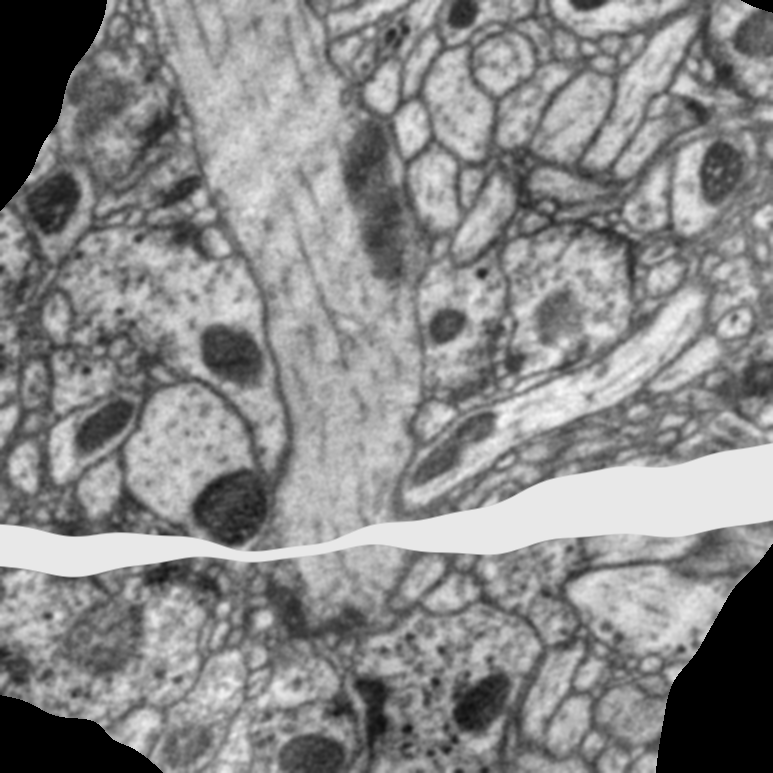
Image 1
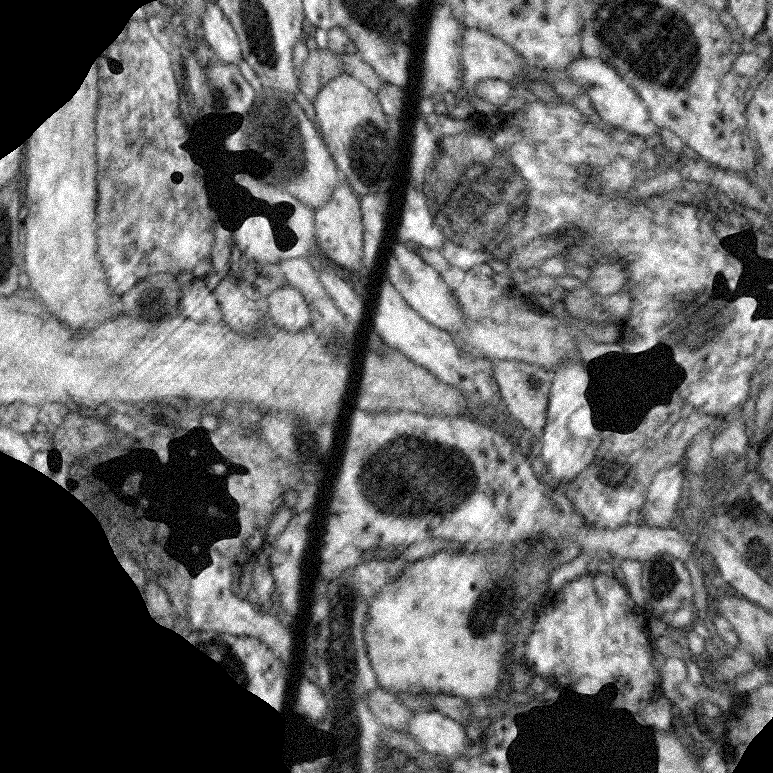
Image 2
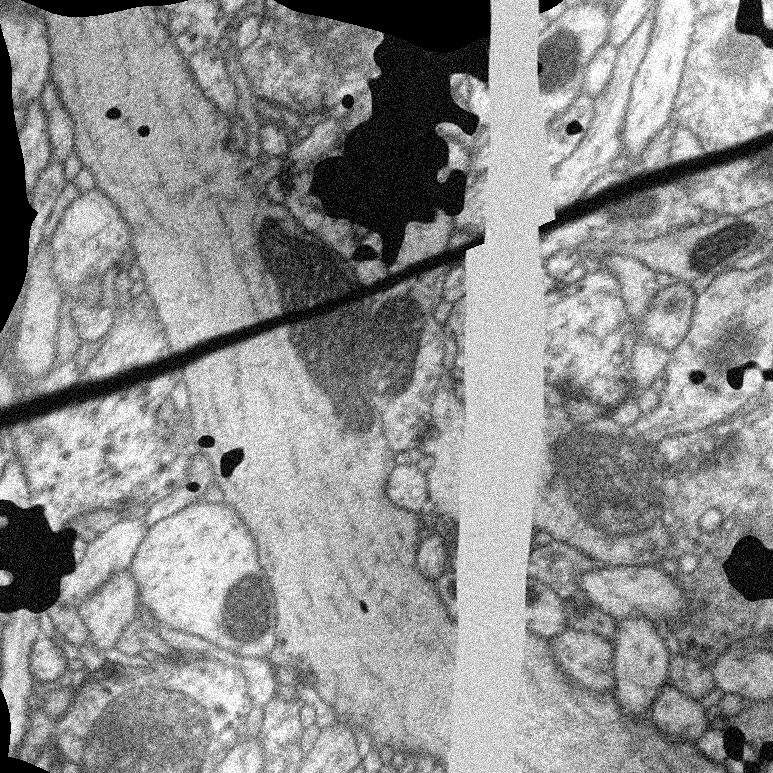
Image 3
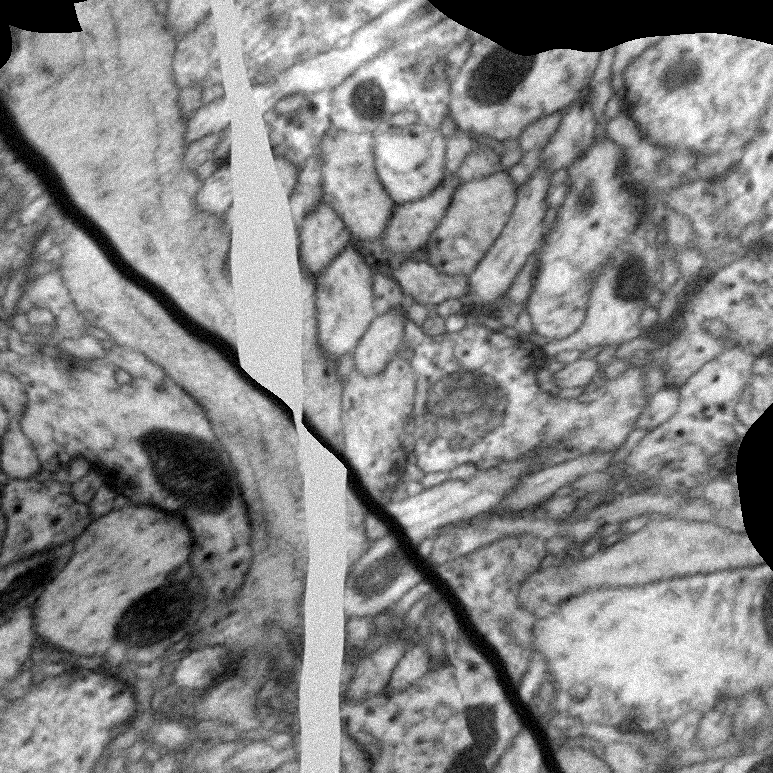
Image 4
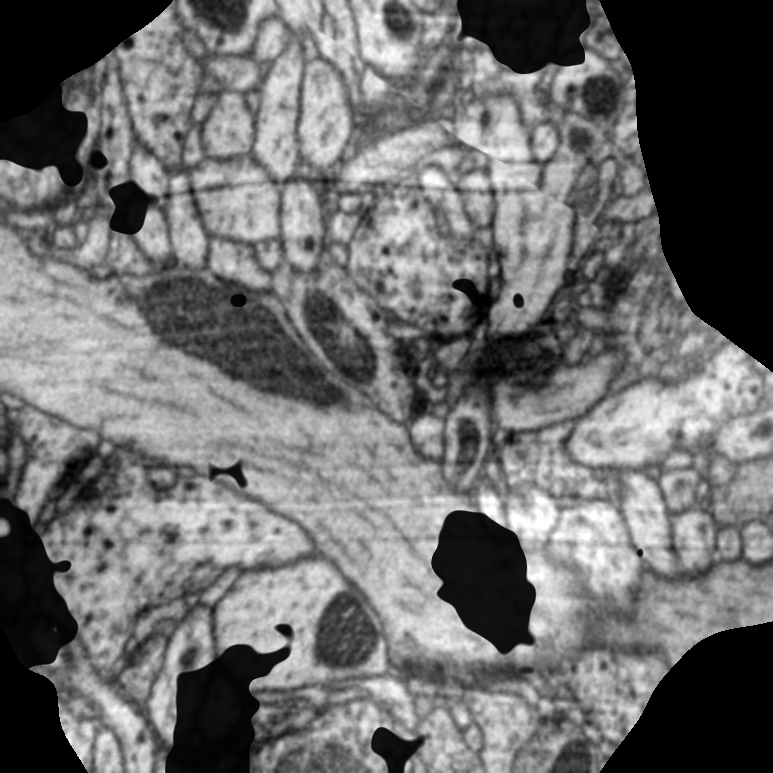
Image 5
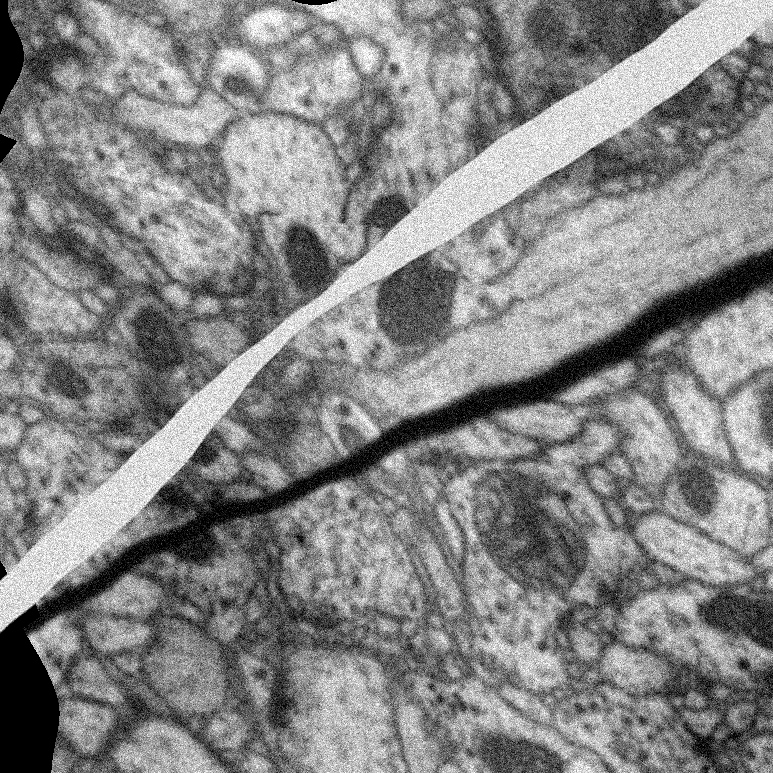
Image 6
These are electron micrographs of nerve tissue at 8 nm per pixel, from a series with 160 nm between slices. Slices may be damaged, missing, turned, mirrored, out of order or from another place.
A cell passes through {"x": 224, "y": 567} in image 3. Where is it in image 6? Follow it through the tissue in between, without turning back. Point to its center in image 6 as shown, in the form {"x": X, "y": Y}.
{"x": 287, "y": 185}

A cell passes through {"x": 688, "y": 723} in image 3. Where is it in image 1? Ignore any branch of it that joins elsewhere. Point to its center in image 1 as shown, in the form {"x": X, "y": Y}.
{"x": 571, "y": 724}

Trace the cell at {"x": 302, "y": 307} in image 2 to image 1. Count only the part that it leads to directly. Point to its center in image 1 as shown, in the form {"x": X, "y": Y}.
{"x": 380, "y": 92}

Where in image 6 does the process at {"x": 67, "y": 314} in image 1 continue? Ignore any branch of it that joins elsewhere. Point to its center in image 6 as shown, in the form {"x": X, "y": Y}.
{"x": 368, "y": 59}

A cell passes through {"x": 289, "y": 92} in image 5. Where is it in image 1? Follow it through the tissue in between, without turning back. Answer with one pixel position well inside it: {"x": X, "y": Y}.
{"x": 517, "y": 116}

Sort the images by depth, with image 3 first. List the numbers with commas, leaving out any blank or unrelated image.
3, 5, 1, 4, 6, 2

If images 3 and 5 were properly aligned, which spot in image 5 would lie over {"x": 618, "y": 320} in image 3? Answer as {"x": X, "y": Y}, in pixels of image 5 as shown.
{"x": 429, "y": 226}

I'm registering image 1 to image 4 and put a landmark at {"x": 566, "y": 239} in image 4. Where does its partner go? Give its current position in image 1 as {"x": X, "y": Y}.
{"x": 658, "y": 146}

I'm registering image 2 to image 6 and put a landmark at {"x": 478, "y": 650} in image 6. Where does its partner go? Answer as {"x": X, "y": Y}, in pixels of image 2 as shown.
{"x": 616, "y": 137}

